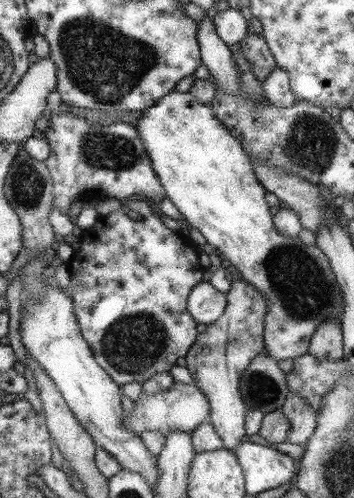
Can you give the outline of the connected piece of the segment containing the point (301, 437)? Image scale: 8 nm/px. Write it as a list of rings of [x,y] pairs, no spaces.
[[[289,391],[285,403],[281,407],[283,416],[291,423],[290,434],[287,435],[286,443],[305,447],[307,440],[315,430],[316,413],[303,402],[296,393]]]

